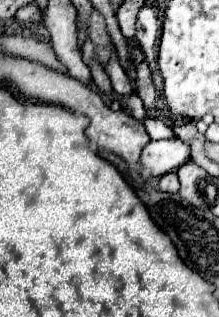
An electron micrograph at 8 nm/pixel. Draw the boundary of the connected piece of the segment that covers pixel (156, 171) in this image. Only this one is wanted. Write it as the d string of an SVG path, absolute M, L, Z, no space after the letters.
M165 139L165 141L149 141L141 153L141 171L149 173L149 177L161 177L185 161L189 161L189 147L181 139Z

